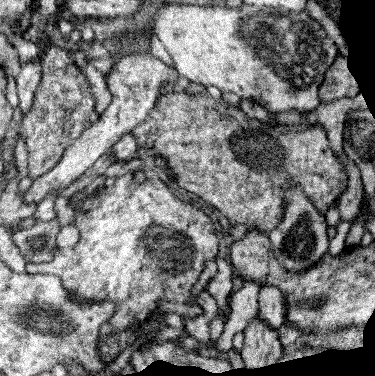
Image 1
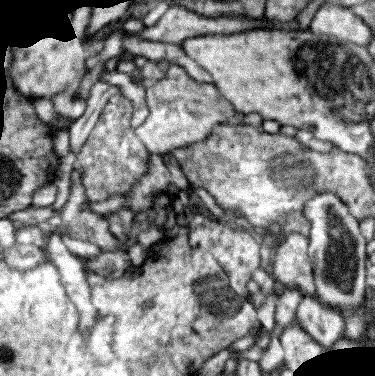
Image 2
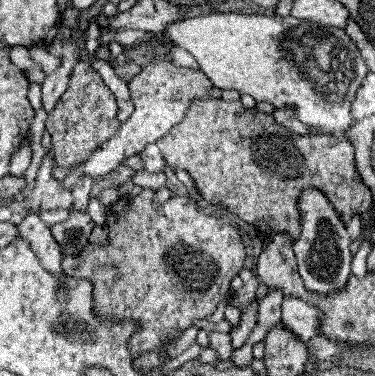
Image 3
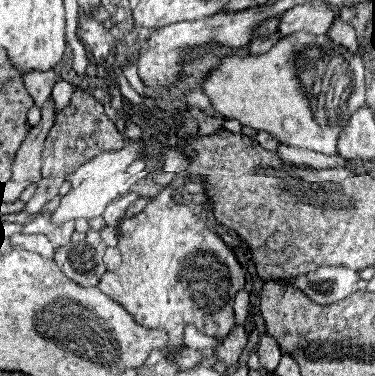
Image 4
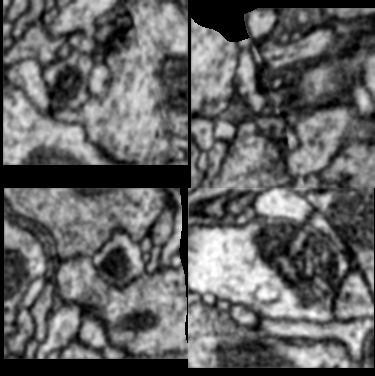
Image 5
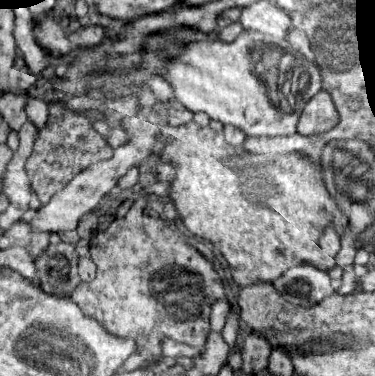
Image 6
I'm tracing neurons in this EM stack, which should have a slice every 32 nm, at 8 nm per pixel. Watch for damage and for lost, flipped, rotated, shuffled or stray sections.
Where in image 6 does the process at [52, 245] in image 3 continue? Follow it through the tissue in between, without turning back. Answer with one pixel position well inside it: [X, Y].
[17, 258]

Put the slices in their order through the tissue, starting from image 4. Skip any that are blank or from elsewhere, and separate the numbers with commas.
4, 6, 5, 1, 3, 2

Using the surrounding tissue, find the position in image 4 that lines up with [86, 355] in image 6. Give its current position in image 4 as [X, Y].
[109, 342]

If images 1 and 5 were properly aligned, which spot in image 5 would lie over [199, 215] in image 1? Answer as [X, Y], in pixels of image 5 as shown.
[30, 236]

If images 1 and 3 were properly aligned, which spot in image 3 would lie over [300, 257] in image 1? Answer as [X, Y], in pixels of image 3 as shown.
[324, 274]

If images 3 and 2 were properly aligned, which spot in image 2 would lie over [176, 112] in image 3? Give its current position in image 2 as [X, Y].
[195, 128]

